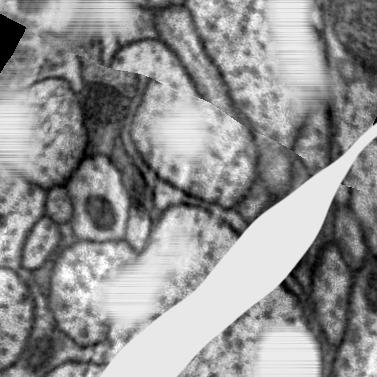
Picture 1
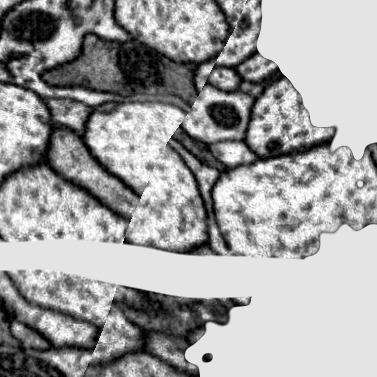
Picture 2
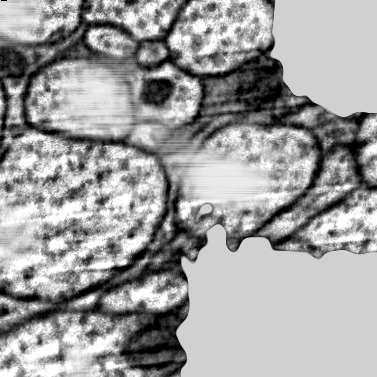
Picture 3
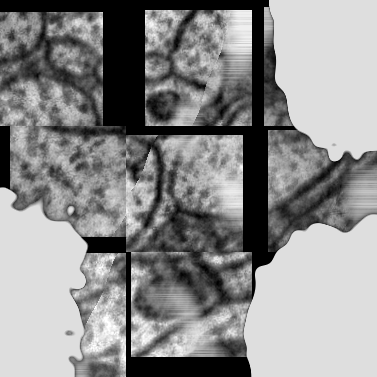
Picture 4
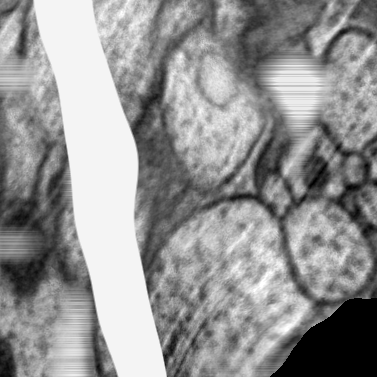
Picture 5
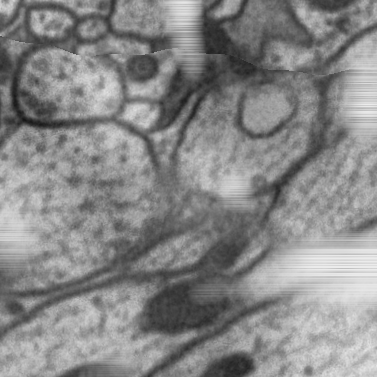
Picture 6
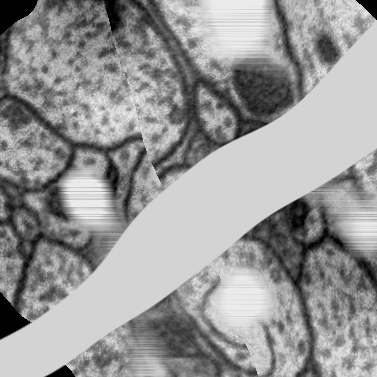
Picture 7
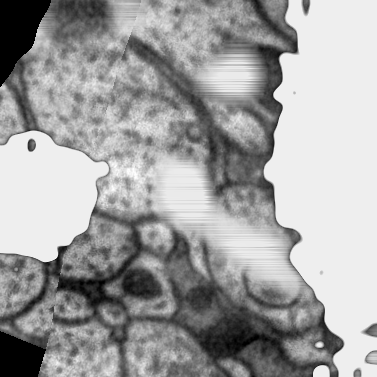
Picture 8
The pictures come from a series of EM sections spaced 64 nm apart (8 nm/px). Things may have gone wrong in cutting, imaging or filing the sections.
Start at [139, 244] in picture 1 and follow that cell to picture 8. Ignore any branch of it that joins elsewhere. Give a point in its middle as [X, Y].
[155, 235]

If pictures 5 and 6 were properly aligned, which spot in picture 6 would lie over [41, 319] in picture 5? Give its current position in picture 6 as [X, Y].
[108, 324]

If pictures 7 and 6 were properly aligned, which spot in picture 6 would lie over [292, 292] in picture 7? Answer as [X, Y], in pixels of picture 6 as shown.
[277, 176]

